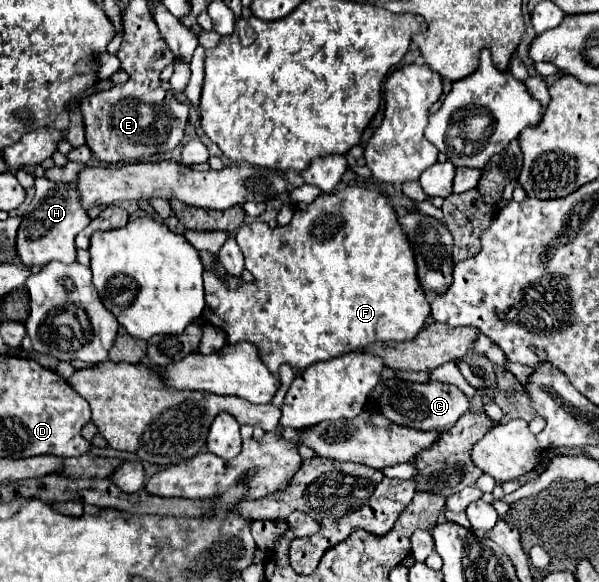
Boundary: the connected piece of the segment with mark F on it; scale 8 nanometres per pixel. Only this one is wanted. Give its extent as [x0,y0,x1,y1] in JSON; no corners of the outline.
[200,186,430,372]

